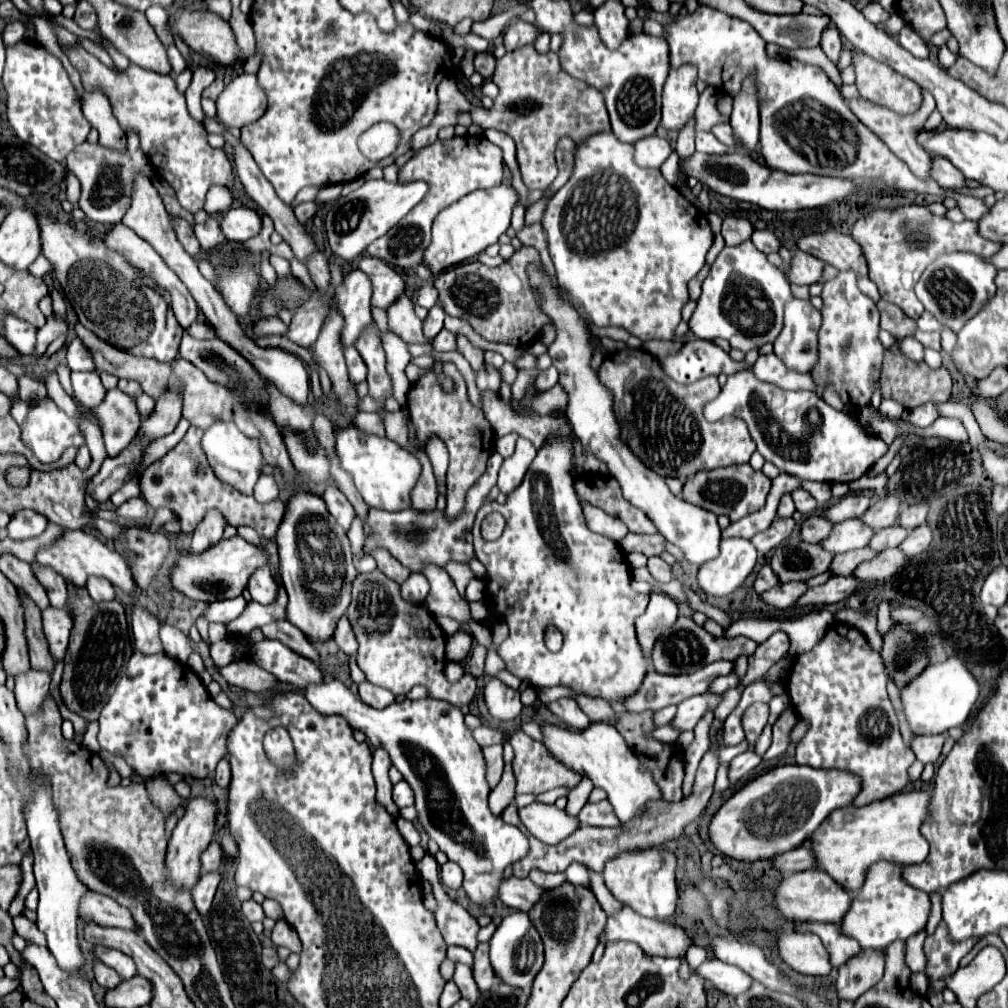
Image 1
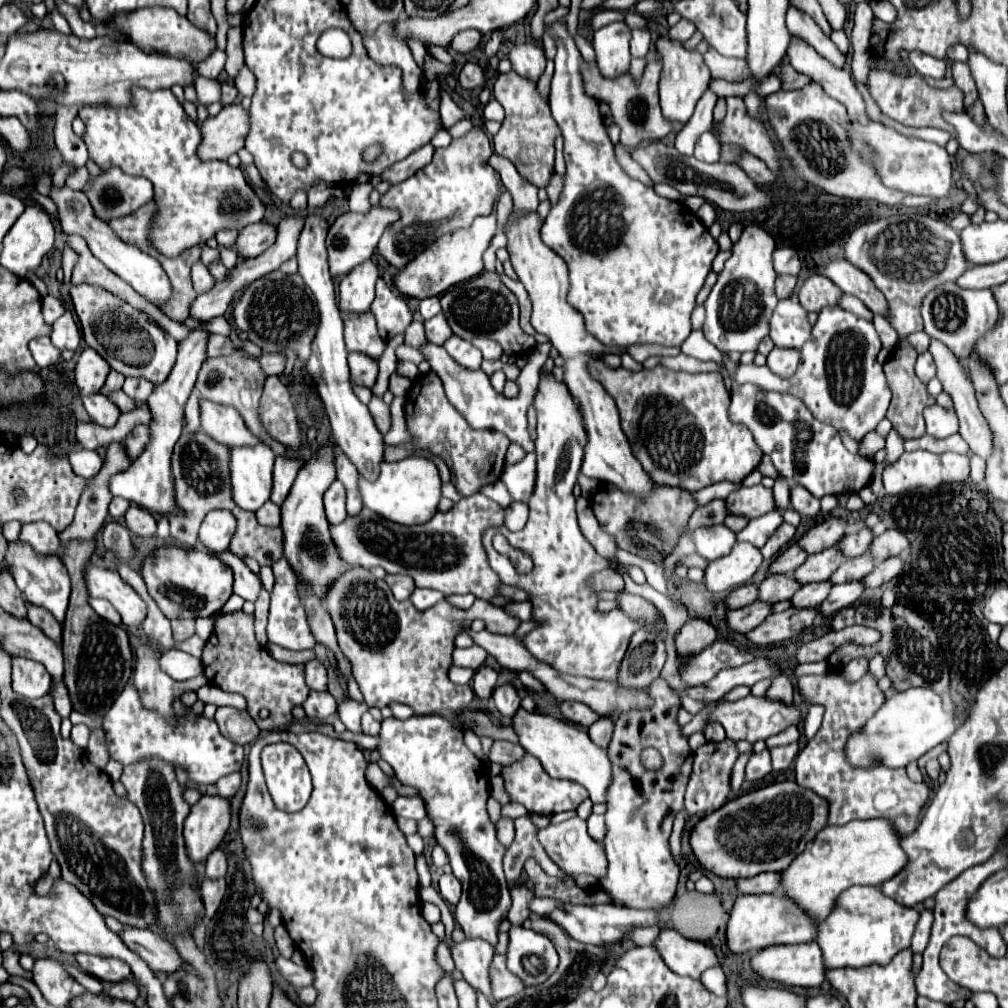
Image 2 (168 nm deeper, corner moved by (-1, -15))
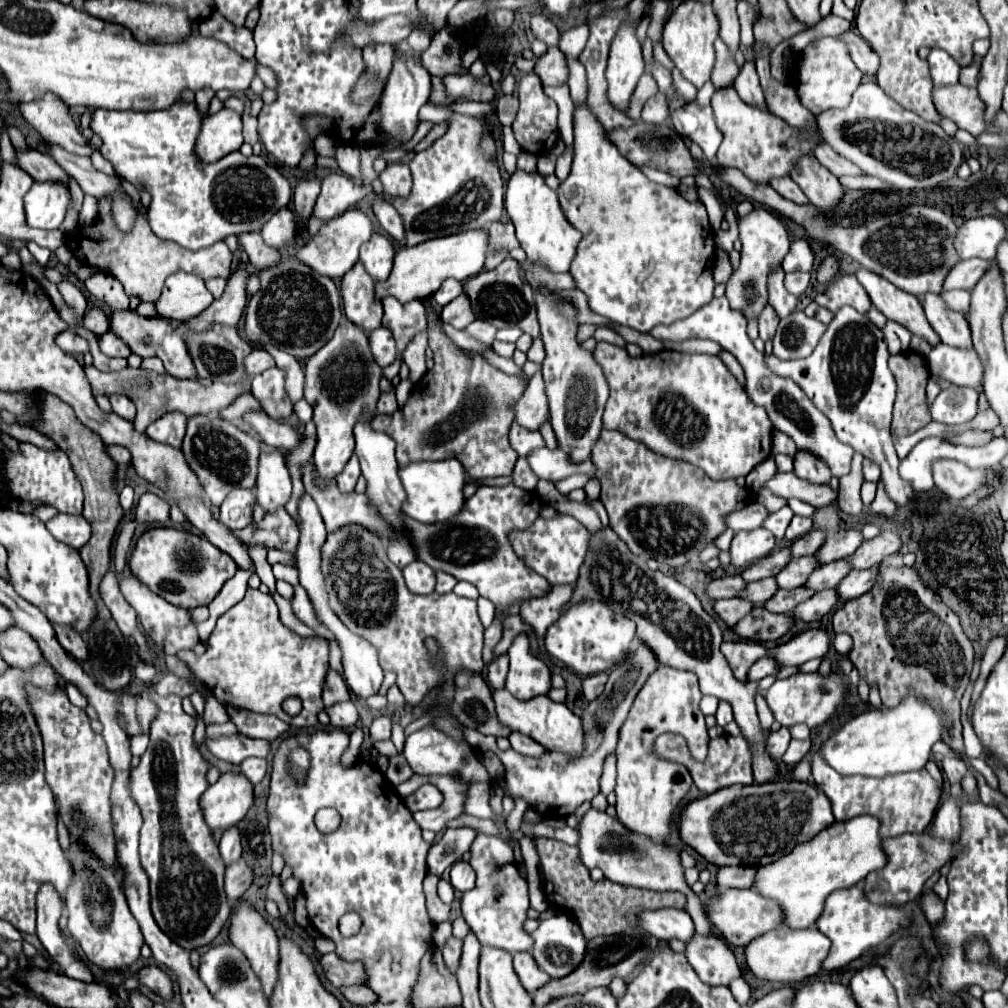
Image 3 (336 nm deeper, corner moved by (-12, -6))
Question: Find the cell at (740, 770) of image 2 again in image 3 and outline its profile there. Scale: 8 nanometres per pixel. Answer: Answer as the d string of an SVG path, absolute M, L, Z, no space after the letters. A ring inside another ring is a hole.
M760 694L756 696L756 706L758 706L758 718L760 718L762 730L770 732L770 726L772 726L772 722L774 722L774 718L772 718L772 712L768 710L768 706L764 706L764 698L762 698Z

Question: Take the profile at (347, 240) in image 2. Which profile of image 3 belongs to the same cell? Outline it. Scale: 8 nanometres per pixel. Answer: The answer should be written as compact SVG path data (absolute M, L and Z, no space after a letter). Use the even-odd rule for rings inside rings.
M352 208L346 210L344 214L340 214L338 218L334 218L332 222L324 224L318 234L298 250L296 258L300 258L304 264L312 266L312 270L316 270L318 274L324 274L328 278L342 278L356 262L358 262L358 250L364 242L368 242L374 234L374 226L368 218L366 212Z

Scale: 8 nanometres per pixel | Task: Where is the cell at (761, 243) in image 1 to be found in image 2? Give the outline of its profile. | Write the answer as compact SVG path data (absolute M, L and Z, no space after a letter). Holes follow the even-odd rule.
M781 247L775 251L775 271L779 275L799 275L801 271L801 261L795 249L791 247Z

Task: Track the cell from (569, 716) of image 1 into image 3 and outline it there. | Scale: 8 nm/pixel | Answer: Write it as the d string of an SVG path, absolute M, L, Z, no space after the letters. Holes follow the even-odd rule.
M606 672L584 678L584 682L582 682L582 696L584 696L588 702L596 700L596 698L602 694L602 690L604 690L606 680L608 680L608 674L606 674Z

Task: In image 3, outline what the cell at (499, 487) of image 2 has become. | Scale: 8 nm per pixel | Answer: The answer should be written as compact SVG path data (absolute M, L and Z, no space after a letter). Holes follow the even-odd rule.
M518 458L518 464L514 466L514 472L512 472L512 484L526 492L532 492L536 488L536 482L538 478L532 474L532 470L528 470L528 464L524 462L524 458Z

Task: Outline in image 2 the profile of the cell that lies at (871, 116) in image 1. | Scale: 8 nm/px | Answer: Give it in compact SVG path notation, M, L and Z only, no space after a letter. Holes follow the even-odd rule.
M791 37L787 57L799 73L809 75L813 81L817 81L825 89L829 97L841 101L847 107L849 115L853 115L861 123L867 123L865 101L861 93L857 91L851 79L851 71L847 67L837 69L835 65L825 61L825 57L819 55L809 43L805 43L803 39L795 39L795 37Z

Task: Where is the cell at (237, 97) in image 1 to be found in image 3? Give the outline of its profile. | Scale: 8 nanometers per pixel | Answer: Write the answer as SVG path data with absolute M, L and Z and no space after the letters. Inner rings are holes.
M222 108L220 112L206 116L198 138L196 154L204 162L216 162L222 156L236 152L242 146L242 120L236 110Z

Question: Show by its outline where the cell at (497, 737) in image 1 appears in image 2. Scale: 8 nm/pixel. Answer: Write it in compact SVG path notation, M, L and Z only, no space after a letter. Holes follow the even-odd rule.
M495 741L491 747L491 753L489 753L489 759L499 765L511 765L511 763L519 761L523 755L525 755L525 751L519 745L509 743L509 741Z

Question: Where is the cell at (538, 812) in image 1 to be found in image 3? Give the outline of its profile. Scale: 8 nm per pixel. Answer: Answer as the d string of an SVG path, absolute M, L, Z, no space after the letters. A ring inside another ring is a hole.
M590 808L578 822L578 836L580 860L588 870L600 868L608 880L620 882L624 886L638 886L660 892L680 890L684 896L694 894L684 880L680 856L674 848L668 846L668 850L660 850L660 846L652 846L652 842L640 842L640 838L632 838L632 834L628 834L628 830L624 830L624 826L620 826L620 822L610 818L606 812Z

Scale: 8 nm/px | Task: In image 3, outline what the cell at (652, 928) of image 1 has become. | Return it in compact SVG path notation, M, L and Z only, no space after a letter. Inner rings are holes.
M696 932L686 942L684 956L690 962L690 966L696 970L700 980L710 986L718 986L718 984L728 986L732 978L740 976L740 968L736 964L732 950L722 938L714 934L704 936Z

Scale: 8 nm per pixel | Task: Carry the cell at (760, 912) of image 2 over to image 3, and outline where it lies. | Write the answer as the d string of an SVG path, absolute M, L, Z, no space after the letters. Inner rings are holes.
M754 888L724 890L722 894L712 898L710 902L706 902L706 910L708 910L710 922L722 932L726 942L734 944L734 946L748 946L760 934L776 930L778 926L784 924L784 910L780 908L780 904L772 898L764 898Z

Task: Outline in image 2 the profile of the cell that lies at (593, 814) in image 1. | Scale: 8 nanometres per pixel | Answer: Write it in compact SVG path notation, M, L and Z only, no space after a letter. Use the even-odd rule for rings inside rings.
M591 815L589 819L587 819L587 825L589 825L589 835L595 839L595 841L599 841L599 843L603 843L603 837L605 837L605 819L603 819L603 815Z

